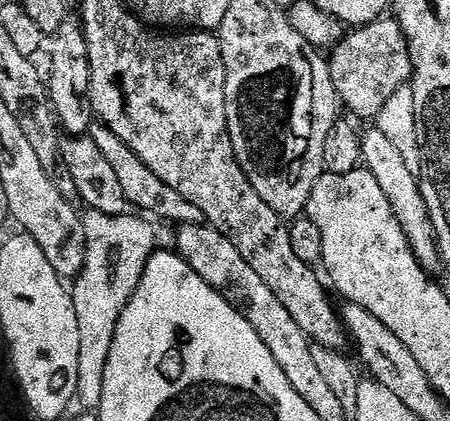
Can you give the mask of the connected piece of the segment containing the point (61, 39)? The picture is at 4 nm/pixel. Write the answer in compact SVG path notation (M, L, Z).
M69 19L61 25L61 31L57 31L49 41L49 53L51 49L51 77L49 75L49 90L53 110L58 118L58 123L68 134L83 135L90 130L93 124L93 114L91 112L91 56L89 55L89 47L87 46L87 37L83 34L83 26L78 20Z

